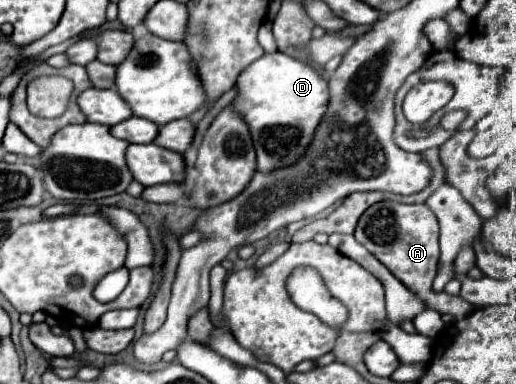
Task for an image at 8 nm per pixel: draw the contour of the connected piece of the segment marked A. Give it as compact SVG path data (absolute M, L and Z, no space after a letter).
M382 201L382 203L374 203L374 207L368 207L364 213L362 213L362 219L358 221L358 227L354 231L354 237L358 239L358 243L362 243L378 261L382 261L396 279L400 279L420 301L428 303L432 309L440 311L440 313L450 313L454 317L464 317L466 313L472 311L472 305L470 303L454 303L452 299L456 297L450 297L446 293L434 293L432 291L432 281L436 277L436 271L438 271L438 221L436 221L436 215L432 213L432 209L422 203L422 205L404 205L404 203L396 203L396 201Z

